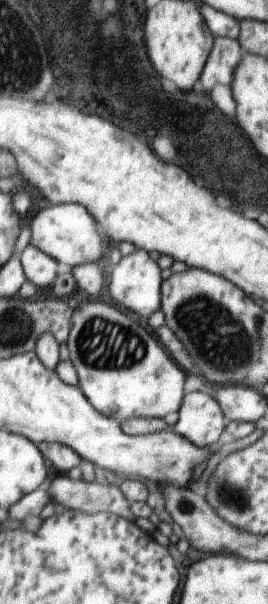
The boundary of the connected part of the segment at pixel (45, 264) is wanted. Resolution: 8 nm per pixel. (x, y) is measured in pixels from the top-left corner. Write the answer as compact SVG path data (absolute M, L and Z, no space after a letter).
M31 243L22 256L27 278L39 289L53 287L59 272L59 261Z

